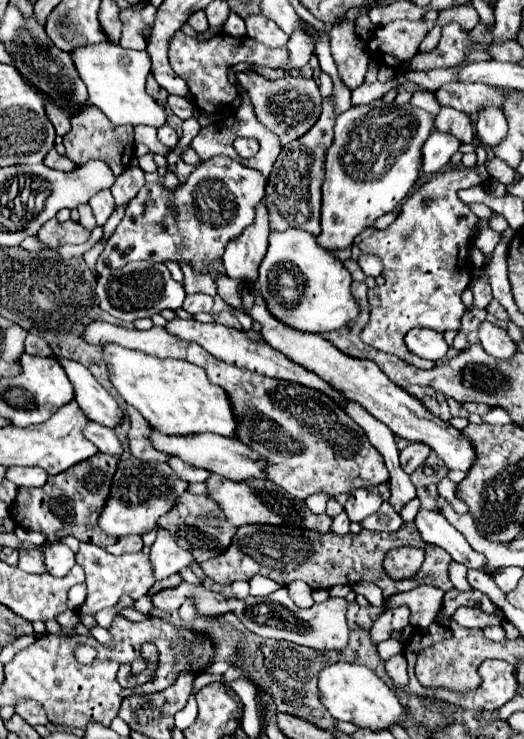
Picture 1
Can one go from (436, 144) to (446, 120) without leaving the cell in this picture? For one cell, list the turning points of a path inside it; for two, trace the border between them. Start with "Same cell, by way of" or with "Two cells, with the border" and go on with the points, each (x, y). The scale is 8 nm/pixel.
Two cells, with the border (435, 117), (434, 128), (438, 129), (438, 132), (443, 132), (444, 134), (455, 136), (460, 141), (461, 145)

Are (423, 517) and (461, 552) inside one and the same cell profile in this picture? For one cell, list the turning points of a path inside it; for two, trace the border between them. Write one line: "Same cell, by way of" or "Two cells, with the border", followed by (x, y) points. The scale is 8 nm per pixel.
Same cell, by way of (444, 531)

